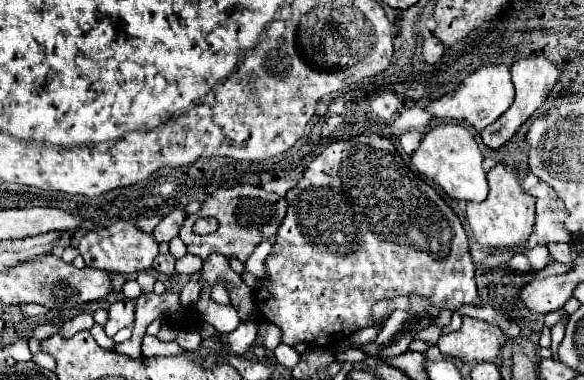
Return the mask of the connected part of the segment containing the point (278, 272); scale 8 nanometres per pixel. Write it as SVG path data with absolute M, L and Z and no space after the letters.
M362 134L328 146L314 158L296 188L288 190L288 212L282 236L266 258L266 278L258 288L258 316L282 330L282 342L330 347L352 332L372 326L372 304L382 298L418 294L438 310L456 312L464 304L480 304L468 236L450 206L436 190L410 170L394 144L378 134Z

